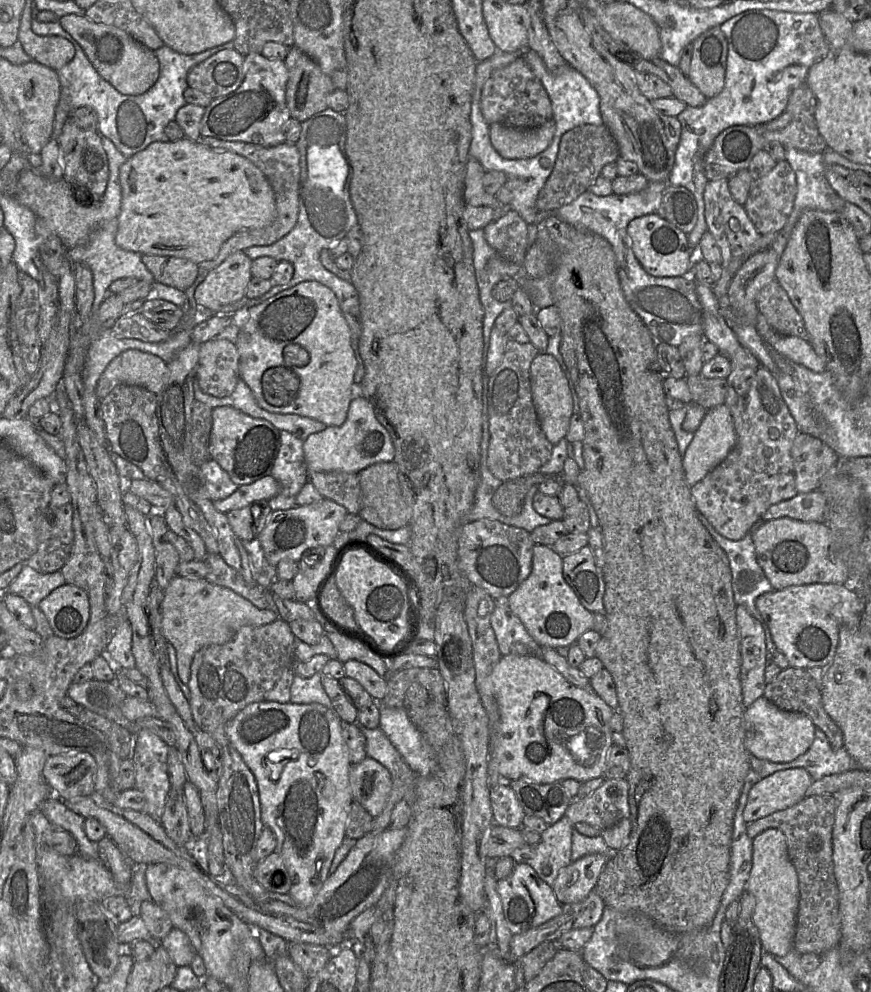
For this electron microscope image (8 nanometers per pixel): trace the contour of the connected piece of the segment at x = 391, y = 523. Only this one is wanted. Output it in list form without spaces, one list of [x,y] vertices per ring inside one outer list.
[[[394,461],[372,464],[358,473],[360,483],[359,515],[368,523],[386,530],[396,530],[409,525],[411,509],[405,501],[398,479],[398,468]]]

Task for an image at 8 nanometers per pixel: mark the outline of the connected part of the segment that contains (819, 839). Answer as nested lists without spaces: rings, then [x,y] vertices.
[[[833,795],[804,797],[800,802],[766,817],[747,823],[746,832],[752,839],[768,828],[777,828],[785,836],[789,860],[798,877],[799,903],[796,917],[793,949],[801,955],[814,953],[822,955],[838,946],[841,939],[841,919],[839,915],[839,895],[832,861],[832,829],[837,801]]]

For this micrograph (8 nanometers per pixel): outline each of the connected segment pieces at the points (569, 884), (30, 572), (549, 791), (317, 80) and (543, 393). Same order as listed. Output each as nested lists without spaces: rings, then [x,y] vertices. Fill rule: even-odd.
[[[588,854],[561,869],[552,885],[560,904],[571,904],[584,900],[595,889],[608,860],[607,854]]]
[[[24,564],[6,591],[22,597],[31,606],[39,606],[40,602],[54,589],[65,583],[61,571],[40,573]]]
[[[518,779],[508,783],[524,813],[542,819],[548,826],[564,817],[572,801],[559,782],[536,784]]]
[[[295,46],[289,47],[284,63],[288,71],[286,103],[291,118],[301,123],[327,109],[327,97],[336,87],[318,64]]]
[[[542,352],[535,356],[530,365],[530,385],[541,429],[546,438],[555,446],[568,433],[573,415],[573,398],[567,378],[554,356]]]

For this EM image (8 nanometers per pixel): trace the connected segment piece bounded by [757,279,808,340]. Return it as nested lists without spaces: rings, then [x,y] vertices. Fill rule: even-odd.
[[[776,279],[760,290],[757,305],[760,313],[775,331],[808,340],[802,316]]]

